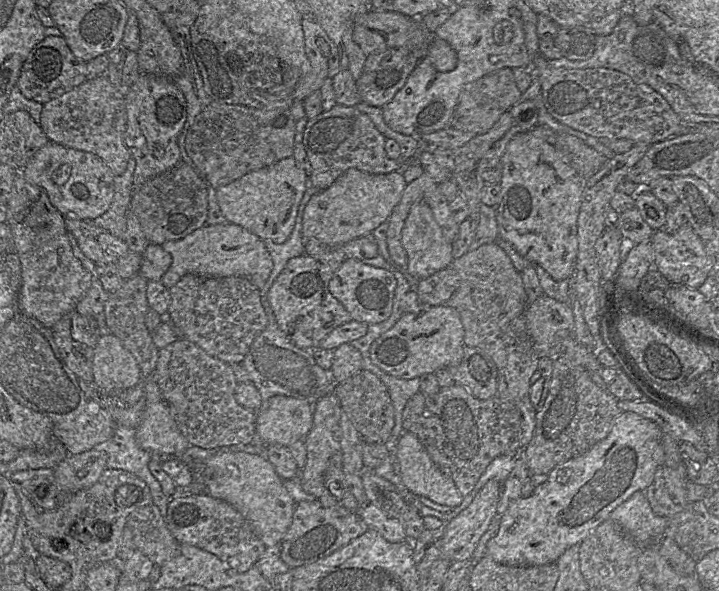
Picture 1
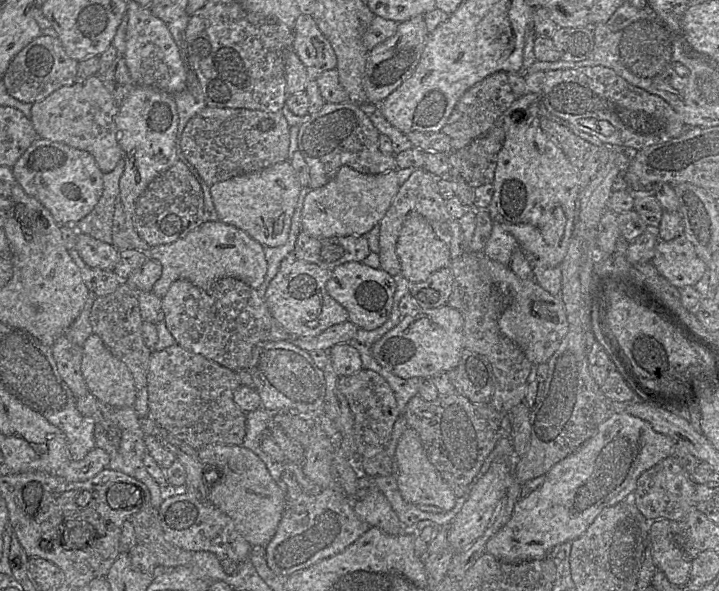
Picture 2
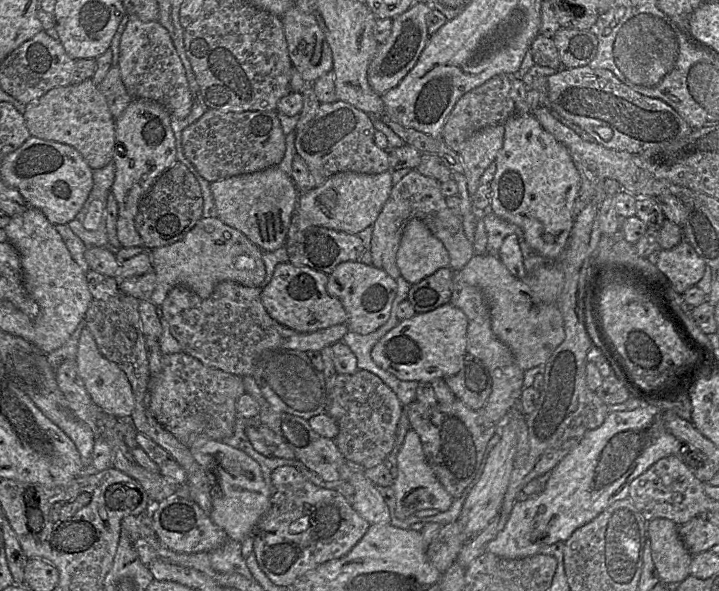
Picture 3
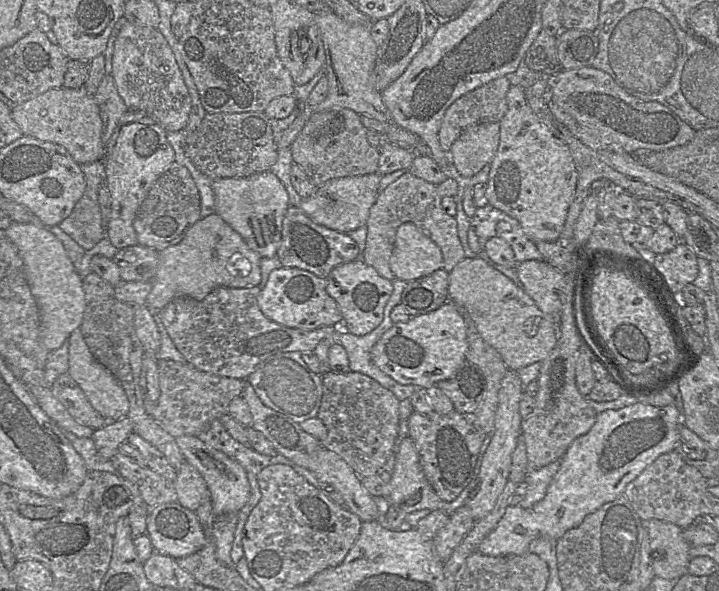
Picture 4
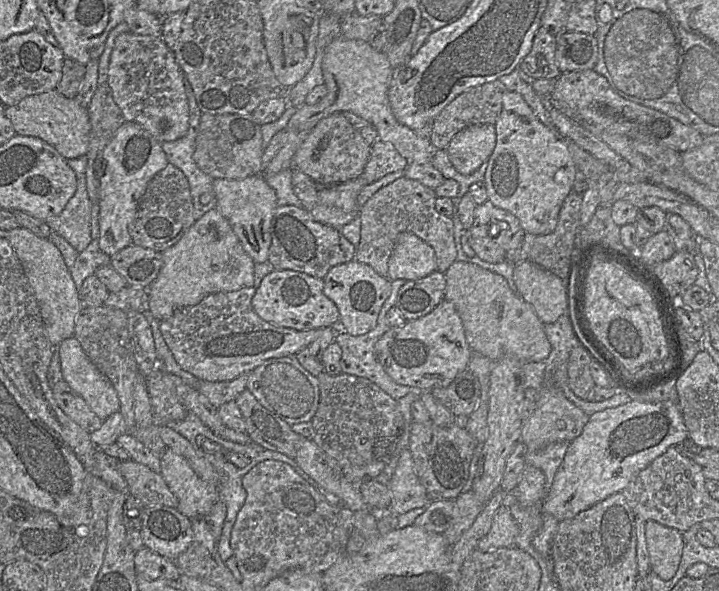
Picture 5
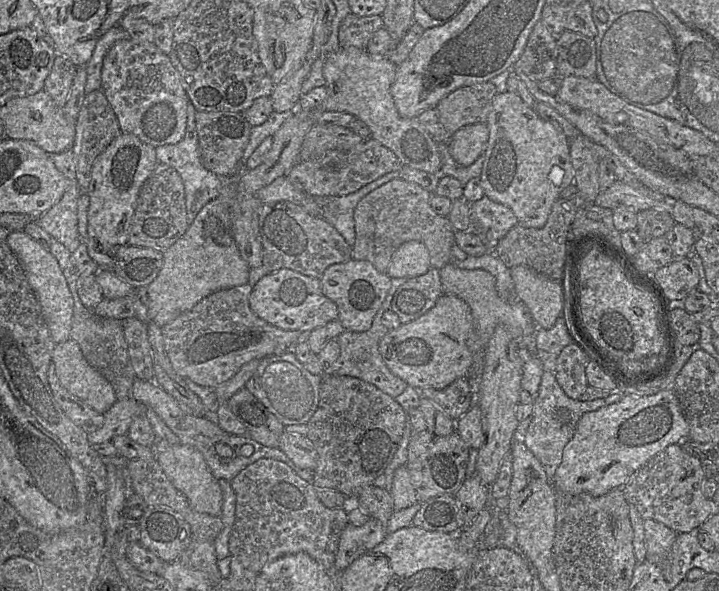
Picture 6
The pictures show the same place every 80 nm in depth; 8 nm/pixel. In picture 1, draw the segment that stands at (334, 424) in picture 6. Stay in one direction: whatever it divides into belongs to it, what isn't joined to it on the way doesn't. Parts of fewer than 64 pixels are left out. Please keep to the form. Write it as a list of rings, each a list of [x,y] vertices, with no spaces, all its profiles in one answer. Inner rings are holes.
[[[362,369],[354,376],[336,384],[334,394],[360,434],[363,443],[385,444],[395,425],[394,407],[386,385],[369,370]]]

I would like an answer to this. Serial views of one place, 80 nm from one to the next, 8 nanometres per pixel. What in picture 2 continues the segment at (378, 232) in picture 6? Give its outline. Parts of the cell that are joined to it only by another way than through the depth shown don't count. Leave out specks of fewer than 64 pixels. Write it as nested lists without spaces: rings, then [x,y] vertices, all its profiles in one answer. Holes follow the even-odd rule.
[[[417,168],[410,177],[399,187],[385,216],[379,222],[379,259],[380,268],[395,276],[401,272],[401,262],[397,255],[397,242],[403,223],[410,212],[423,215],[431,224],[436,235],[443,240],[450,250],[452,260],[461,256],[466,250],[462,241],[459,219],[453,217],[446,206],[446,199],[441,195],[438,187],[440,177],[424,168]]]

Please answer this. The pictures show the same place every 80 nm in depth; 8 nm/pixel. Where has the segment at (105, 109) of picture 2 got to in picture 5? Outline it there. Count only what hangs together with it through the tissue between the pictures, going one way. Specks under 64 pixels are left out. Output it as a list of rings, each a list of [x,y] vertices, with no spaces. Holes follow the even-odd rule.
[[[57,90],[27,96],[17,104],[5,108],[17,135],[38,137],[66,159],[85,156],[89,145],[90,121],[87,107],[75,98],[67,98]]]

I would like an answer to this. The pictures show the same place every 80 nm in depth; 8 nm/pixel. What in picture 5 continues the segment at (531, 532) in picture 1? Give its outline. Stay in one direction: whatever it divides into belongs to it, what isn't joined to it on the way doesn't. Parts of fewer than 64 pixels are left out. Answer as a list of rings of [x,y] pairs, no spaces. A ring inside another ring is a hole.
[[[632,400],[614,408],[595,412],[589,416],[582,433],[569,443],[564,459],[542,503],[542,513],[550,514],[558,521],[573,518],[613,493],[621,492],[655,458],[687,438],[688,431],[677,402]],[[501,505],[494,514],[490,530],[478,541],[476,549],[486,552],[515,546],[518,534],[519,526],[510,512],[510,507]]]

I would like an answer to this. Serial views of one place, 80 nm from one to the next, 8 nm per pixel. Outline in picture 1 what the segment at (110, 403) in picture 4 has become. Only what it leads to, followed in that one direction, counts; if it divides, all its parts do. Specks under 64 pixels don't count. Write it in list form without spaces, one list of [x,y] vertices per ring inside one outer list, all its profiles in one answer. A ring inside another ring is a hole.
[[[108,333],[100,337],[92,362],[93,383],[109,397],[118,397],[141,380],[141,372],[133,355],[119,338]]]

